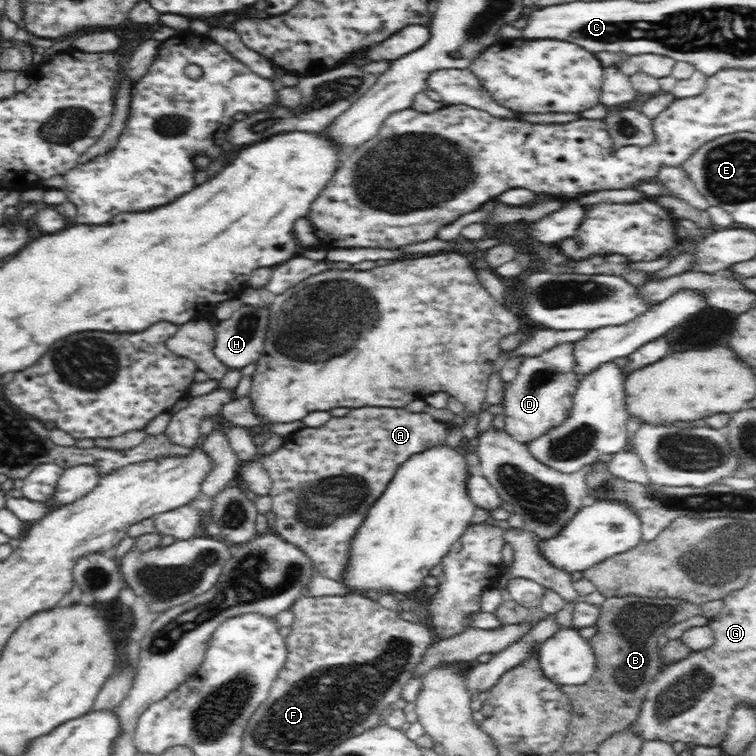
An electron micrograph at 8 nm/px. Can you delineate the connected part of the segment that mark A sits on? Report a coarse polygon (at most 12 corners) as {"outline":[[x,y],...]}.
{"outline":[[350,409],[258,457],[274,530],[340,580],[348,542],[410,457],[424,411]]}

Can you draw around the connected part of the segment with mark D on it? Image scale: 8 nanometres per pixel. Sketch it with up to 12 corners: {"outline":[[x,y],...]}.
{"outline":[[574,344],[526,357],[503,394],[528,446],[564,424],[580,388]]}

